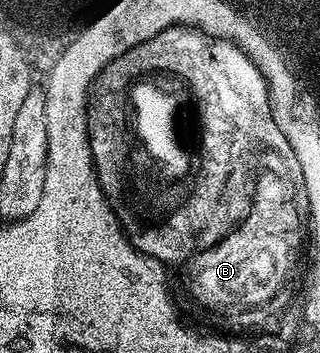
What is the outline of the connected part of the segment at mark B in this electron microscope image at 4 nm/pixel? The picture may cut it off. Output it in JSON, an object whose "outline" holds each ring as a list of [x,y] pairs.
{"outline":[[[262,173],[253,187],[249,212],[230,231],[230,240],[234,242],[225,242],[222,238],[193,259],[190,294],[210,310],[226,310],[229,306],[262,308],[286,286],[282,274],[286,274],[286,266],[290,266],[290,258],[294,258],[294,246],[298,246],[298,240],[303,236],[298,219],[294,218],[292,192],[285,189],[283,181],[278,182],[278,178],[272,181]]]}

